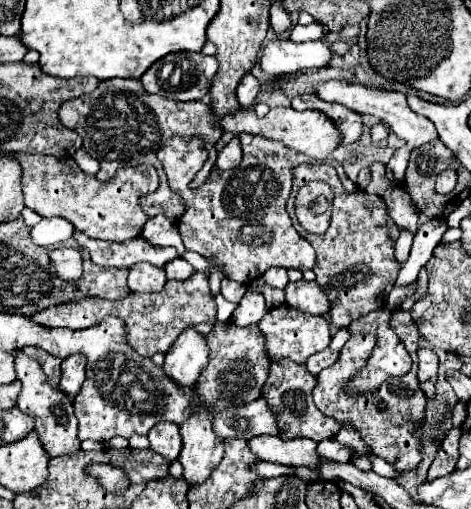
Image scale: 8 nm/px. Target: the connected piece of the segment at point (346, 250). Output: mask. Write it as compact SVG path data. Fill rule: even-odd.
M302 163L302 165L298 165L298 167L294 167L293 188L290 193L290 198L287 201L286 209L292 220L293 226L300 227L300 229L296 229L296 231L298 231L298 233L300 233L300 235L302 235L302 237L304 237L304 239L306 239L306 241L310 241L310 245L312 245L312 247L314 247L314 249L316 249L316 255L318 255L318 257L316 257L316 265L314 265L314 273L316 273L316 281L318 281L318 283L320 283L320 287L322 287L322 289L324 289L324 291L326 291L326 293L328 293L328 299L330 299L330 301L332 301L332 309L330 309L330 323L332 323L332 325L336 325L336 327L346 327L346 325L350 325L350 321L354 321L354 319L358 319L358 317L362 317L362 315L366 315L366 313L370 313L370 311L376 311L376 309L382 309L382 307L384 307L384 305L386 305L386 299L388 299L388 293L390 293L390 291L392 291L392 287L394 287L394 281L396 281L396 277L398 277L398 271L400 271L400 265L398 265L398 261L396 261L396 259L394 259L394 243L396 243L396 239L398 239L398 235L400 235L400 231L398 231L398 227L396 227L396 223L394 223L394 221L392 221L392 219L390 219L390 217L388 217L388 211L386 211L386 203L384 203L384 201L382 201L382 197L378 197L378 195L368 195L368 193L366 193L366 191L362 191L362 189L358 189L358 191L356 191L356 193L346 193L346 191L344 191L344 187L342 187L342 183L340 183L340 179L338 179L338 175L336 175L336 169L334 169L334 167L332 167L332 165L326 165L326 163L322 163L322 165L318 165L318 163L314 163L314 165L312 165L312 163ZM314 180L326 181L326 183L328 183L328 185L330 185L330 187L332 187L332 189L334 189L332 221L330 221L330 229L328 229L328 231L326 231L326 233L324 233L324 235L312 235L312 233L308 233L308 231L304 231L304 229L302 229L302 227L300 227L300 225L298 225L298 221L296 221L296 209L295 209L295 205L294 205L295 196L297 195L297 192L299 191L300 187L302 187L303 185L309 183L310 181L314 181Z

